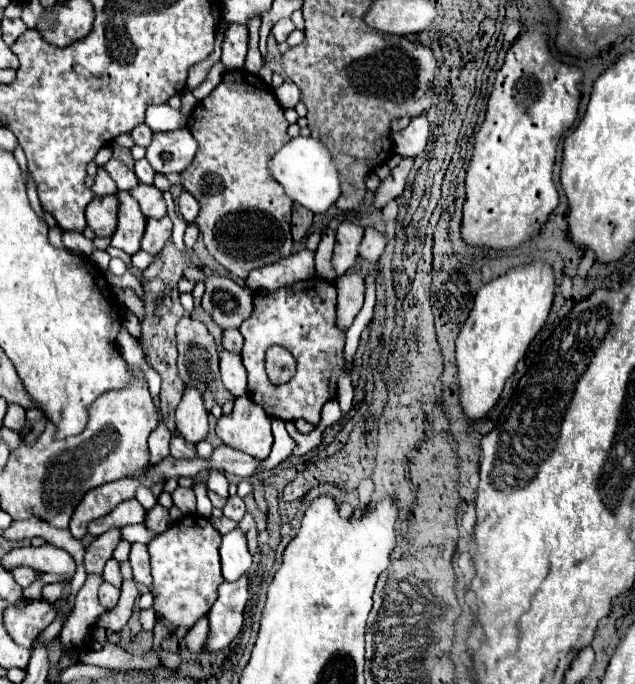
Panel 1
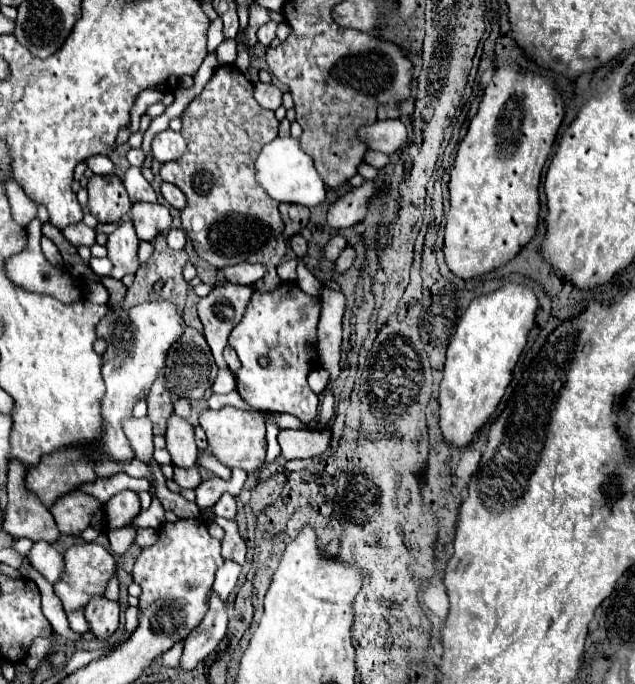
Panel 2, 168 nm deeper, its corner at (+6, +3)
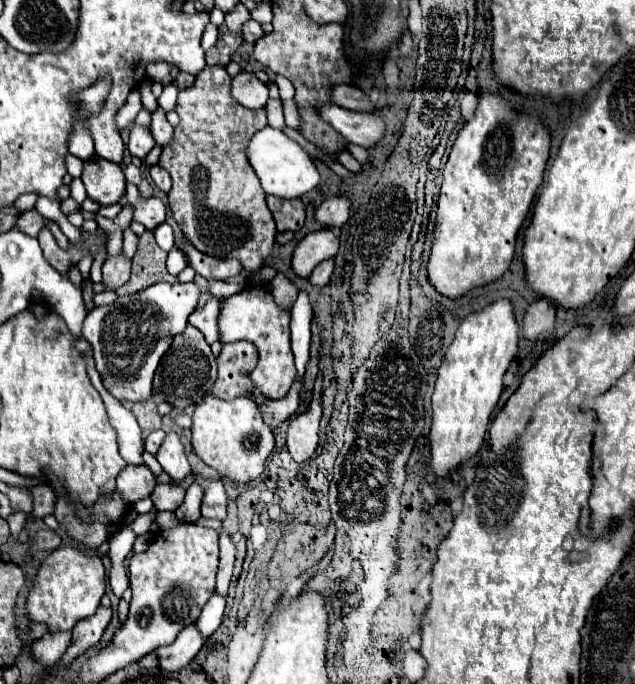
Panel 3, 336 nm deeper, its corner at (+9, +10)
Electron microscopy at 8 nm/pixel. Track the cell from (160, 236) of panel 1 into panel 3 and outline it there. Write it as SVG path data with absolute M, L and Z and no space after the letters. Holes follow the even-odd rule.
M134 184L126 186L126 204L132 208L132 220L154 230L166 220L166 206L160 198L142 198L140 190Z

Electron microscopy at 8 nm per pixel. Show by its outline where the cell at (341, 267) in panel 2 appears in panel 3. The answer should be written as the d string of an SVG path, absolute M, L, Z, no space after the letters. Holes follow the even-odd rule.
M324 260L316 266L316 270L310 274L310 282L314 286L324 286L330 282L332 278L332 272L334 272L334 260Z

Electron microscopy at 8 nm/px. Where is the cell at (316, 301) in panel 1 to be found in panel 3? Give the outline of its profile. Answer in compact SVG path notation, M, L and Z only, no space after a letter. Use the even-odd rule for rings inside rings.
M246 286L242 292L224 300L218 324L220 324L220 342L248 340L258 348L260 358L256 370L250 374L252 384L272 400L284 398L298 380L294 356L290 350L290 310L282 310L268 288Z

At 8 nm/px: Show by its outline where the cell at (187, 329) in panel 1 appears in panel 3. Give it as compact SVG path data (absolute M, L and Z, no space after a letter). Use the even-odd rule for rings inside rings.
M188 324L188 328L172 340L168 354L164 354L164 358L160 360L158 372L154 374L154 394L160 400L172 404L174 408L186 408L192 404L200 404L208 388L214 384L214 380L216 380L216 360L210 352L210 346L206 344L200 330Z

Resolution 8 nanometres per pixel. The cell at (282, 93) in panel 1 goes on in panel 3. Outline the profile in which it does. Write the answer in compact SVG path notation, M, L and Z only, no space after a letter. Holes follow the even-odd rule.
M240 72L232 80L232 96L246 108L258 110L264 108L268 102L268 84L260 82L254 74L250 72Z

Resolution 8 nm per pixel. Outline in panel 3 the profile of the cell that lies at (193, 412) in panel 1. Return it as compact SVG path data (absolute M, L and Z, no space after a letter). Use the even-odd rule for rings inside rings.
M176 432L166 434L160 450L156 452L156 460L160 462L164 472L172 476L174 482L180 482L190 474L190 464L184 452L184 444L180 442L180 434Z

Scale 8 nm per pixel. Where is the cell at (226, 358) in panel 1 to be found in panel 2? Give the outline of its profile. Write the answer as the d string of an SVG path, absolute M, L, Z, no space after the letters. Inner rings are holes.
M223 283L223 285L217 285L197 305L199 319L203 323L203 335L213 351L213 357L219 369L227 369L227 363L223 359L223 349L227 345L227 337L231 329L241 321L243 309L247 307L251 293L253 293L253 287Z

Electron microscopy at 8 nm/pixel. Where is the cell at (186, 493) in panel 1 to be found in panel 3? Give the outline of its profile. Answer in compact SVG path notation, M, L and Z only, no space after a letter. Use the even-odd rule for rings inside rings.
M126 466L116 480L116 492L128 502L150 496L156 486L156 476L148 466Z

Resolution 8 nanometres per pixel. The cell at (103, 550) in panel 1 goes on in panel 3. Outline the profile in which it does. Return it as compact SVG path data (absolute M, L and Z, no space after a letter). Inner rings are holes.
M64 546L54 550L40 566L36 582L28 594L28 616L34 622L46 622L50 632L72 630L80 618L90 616L100 606L106 592L106 570L100 556L88 556L78 548Z

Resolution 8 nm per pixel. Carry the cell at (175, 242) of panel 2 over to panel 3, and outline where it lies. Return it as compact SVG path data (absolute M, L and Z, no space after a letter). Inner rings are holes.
M160 224L160 226L156 226L156 230L154 230L154 236L156 236L156 242L158 242L158 246L162 248L162 250L172 250L174 248L174 232L172 232L172 228L170 228L170 224Z

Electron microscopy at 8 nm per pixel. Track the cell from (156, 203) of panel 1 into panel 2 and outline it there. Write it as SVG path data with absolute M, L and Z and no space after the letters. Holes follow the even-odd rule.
M129 167L129 171L125 173L125 179L123 179L125 187L127 187L127 193L129 193L129 199L135 203L135 201L147 201L147 203L155 203L157 201L157 195L153 191L153 187L149 185L149 181L141 175L141 169L139 167Z

